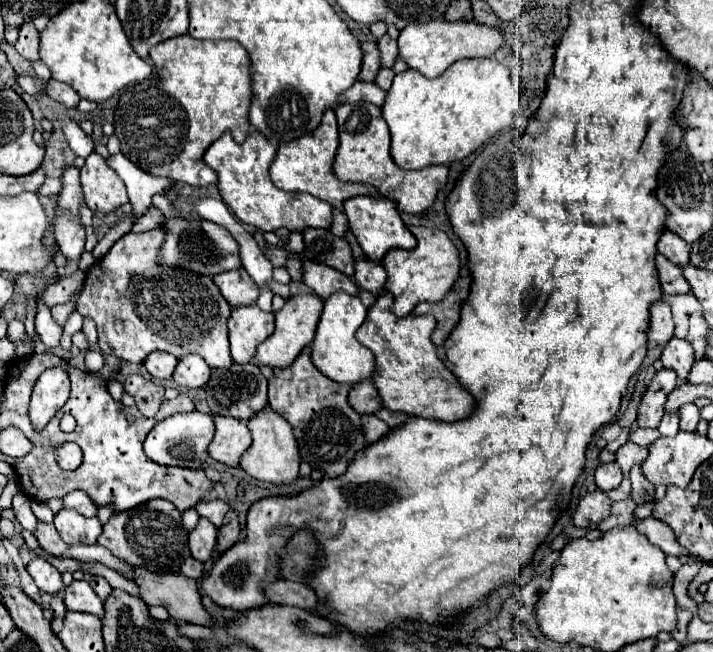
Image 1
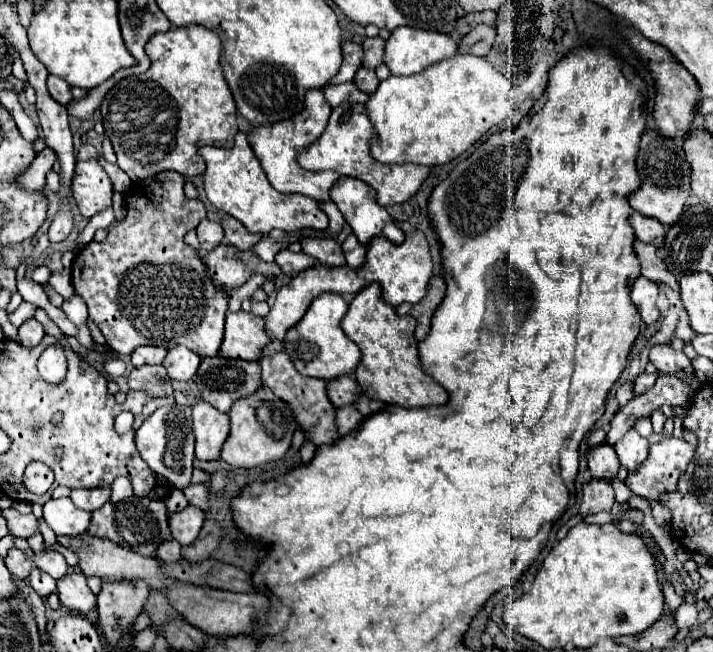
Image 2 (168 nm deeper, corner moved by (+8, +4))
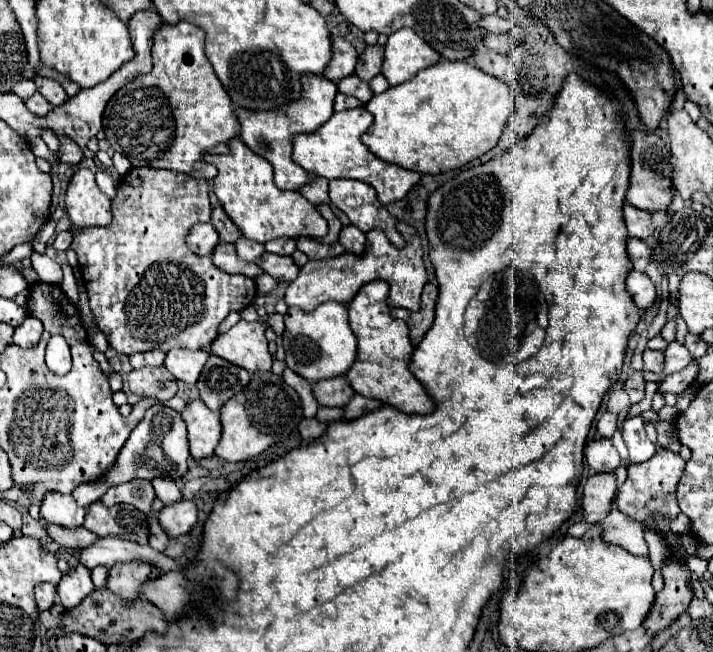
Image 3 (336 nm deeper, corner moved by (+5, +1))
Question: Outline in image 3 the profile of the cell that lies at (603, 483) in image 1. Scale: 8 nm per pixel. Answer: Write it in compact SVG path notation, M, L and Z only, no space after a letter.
M594 439L584 449L586 461L594 473L614 473L620 467L620 455L610 439Z

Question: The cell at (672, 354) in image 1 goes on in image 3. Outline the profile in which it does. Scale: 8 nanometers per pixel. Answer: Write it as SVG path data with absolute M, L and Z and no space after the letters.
M644 351L644 371L654 371L660 373L664 369L664 351Z

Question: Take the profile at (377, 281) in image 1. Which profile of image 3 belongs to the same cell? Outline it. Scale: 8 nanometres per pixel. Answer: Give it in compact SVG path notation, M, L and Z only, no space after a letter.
M348 225L340 231L340 243L346 247L346 251L354 253L354 255L362 255L364 253L364 243L366 243L366 237L364 233L354 227L354 225Z

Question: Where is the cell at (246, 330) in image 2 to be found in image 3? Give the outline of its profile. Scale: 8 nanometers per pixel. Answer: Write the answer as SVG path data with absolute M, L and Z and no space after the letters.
M260 317L254 323L238 321L212 343L212 353L252 373L268 371L272 367L272 355L268 353L268 341L264 335L266 319L268 317Z

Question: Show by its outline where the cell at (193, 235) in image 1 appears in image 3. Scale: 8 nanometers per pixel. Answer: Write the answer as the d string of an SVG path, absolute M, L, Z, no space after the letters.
M198 223L190 229L186 243L194 253L210 255L214 251L214 247L220 243L220 239L218 239L218 233L212 223Z

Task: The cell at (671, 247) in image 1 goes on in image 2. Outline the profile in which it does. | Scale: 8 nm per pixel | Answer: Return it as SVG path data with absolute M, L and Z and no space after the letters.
M633 212L629 216L629 222L633 226L633 232L637 236L637 240L653 244L657 248L663 246L663 238L665 238L665 228L663 224L659 224L659 220L651 220L649 216L643 216L639 212Z

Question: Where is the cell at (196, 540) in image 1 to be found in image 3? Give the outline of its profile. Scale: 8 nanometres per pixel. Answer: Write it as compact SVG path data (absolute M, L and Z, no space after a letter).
M182 499L176 505L164 507L158 515L158 521L160 521L162 529L168 533L168 537L180 537L198 523L198 509L196 509L194 501Z

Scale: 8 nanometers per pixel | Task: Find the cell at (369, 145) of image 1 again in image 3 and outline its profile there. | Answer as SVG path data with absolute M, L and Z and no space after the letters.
M364 107L334 113L318 131L314 131L310 135L294 137L292 159L300 167L304 167L306 171L310 171L318 177L324 177L328 180L354 179L372 185L376 189L376 195L378 195L382 205L398 201L420 181L420 173L404 169L400 165L390 165L386 161L380 161L374 155L370 157L368 147L362 143L362 135L370 127L370 123L372 123L372 115Z

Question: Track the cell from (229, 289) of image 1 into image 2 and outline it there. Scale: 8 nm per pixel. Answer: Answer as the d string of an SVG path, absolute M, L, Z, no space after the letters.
M219 244L219 248L213 248L205 254L205 264L209 268L209 276L213 282L227 286L227 288L239 288L249 278L249 268L259 268L259 274L263 276L279 276L281 268L277 264L263 262L253 252L241 252L235 256L237 248Z

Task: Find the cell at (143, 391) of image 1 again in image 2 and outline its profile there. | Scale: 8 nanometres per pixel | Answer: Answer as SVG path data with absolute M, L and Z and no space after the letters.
M139 366L129 374L131 390L145 390L153 396L173 394L171 378L163 366Z

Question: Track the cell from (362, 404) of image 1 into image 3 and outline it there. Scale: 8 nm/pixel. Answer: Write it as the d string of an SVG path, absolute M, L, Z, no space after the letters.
M332 377L316 383L314 397L324 407L346 407L354 397L354 389L344 377Z

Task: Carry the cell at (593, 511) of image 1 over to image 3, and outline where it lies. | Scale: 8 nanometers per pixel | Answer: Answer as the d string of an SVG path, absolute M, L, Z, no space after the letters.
M596 473L588 477L584 485L584 497L582 497L586 523L602 521L614 505L614 495L616 495L614 473Z

